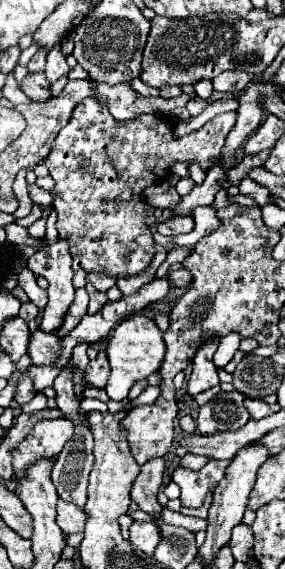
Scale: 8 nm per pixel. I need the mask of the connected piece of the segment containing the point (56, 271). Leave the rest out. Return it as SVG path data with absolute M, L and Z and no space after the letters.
M59 239L51 243L49 247L41 249L33 257L27 259L27 267L35 275L43 275L49 281L49 303L43 309L43 321L39 329L43 331L55 331L59 323L63 321L63 315L67 313L67 307L73 299L73 269L71 269L71 253L69 243L65 239Z

